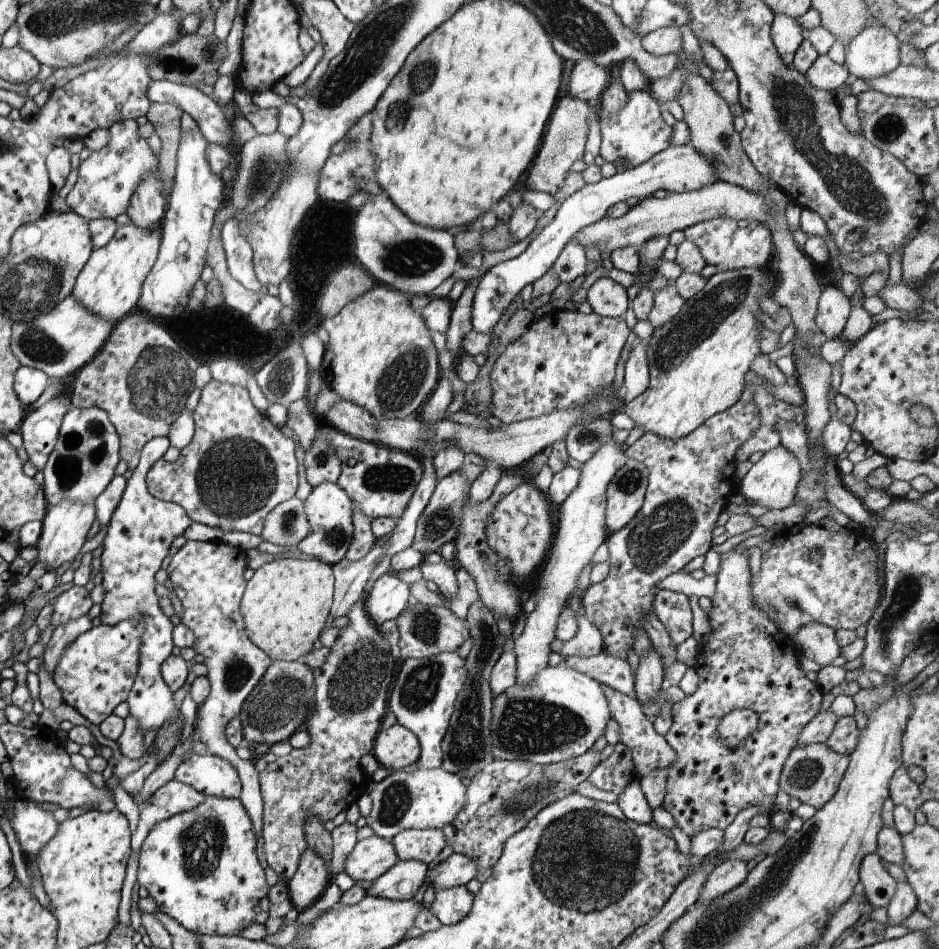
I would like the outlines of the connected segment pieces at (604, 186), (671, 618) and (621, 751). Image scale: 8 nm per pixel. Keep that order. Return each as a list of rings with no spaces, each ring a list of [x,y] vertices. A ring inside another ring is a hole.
[[[688,143],[687,145],[672,144],[642,164],[633,165],[633,168],[617,172],[597,183],[585,185],[564,200],[550,224],[543,228],[522,254],[490,268],[480,278],[471,308],[473,329],[490,335],[494,325],[505,311],[505,307],[514,300],[515,296],[518,296],[522,288],[546,275],[546,271],[553,266],[562,249],[571,240],[571,236],[581,228],[606,217],[607,210],[613,204],[625,202],[628,198],[642,200],[658,190],[667,190],[671,193],[695,191],[716,181],[718,181],[717,162],[716,165],[711,164],[711,160],[706,158],[706,155]]]
[[[660,589],[653,600],[653,610],[669,632],[675,649],[693,634],[693,612],[685,594]]]
[[[620,741],[614,745],[614,752],[594,768],[588,780],[599,789],[619,795],[629,782],[639,778],[631,750]]]

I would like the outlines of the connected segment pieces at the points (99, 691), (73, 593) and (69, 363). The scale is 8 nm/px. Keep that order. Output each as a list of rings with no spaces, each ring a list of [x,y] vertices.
[[[126,619],[115,625],[99,625],[81,634],[63,652],[53,674],[60,688],[63,702],[76,708],[86,720],[99,725],[112,710],[129,698],[140,668],[141,638],[145,624],[141,619]]]
[[[78,585],[72,586],[69,590],[62,591],[52,598],[53,615],[51,626],[55,629],[66,625],[70,621],[85,617],[90,608],[94,606],[90,600],[90,594],[86,588]]]
[[[72,292],[61,304],[32,322],[13,323],[12,351],[22,365],[40,369],[52,378],[73,377],[97,356],[115,325],[114,321],[102,318],[102,315],[85,307]]]

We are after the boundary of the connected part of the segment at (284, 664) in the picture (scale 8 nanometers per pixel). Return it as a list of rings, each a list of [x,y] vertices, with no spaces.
[[[273,661],[261,681],[246,698],[238,718],[248,746],[288,741],[302,728],[315,708],[315,674],[298,661]]]

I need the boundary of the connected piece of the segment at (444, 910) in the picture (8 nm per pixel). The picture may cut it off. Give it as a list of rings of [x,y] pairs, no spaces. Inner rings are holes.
[[[467,885],[446,890],[436,889],[435,895],[434,904],[429,909],[443,925],[455,925],[457,922],[460,922],[470,912],[475,899],[475,895],[468,890]]]

